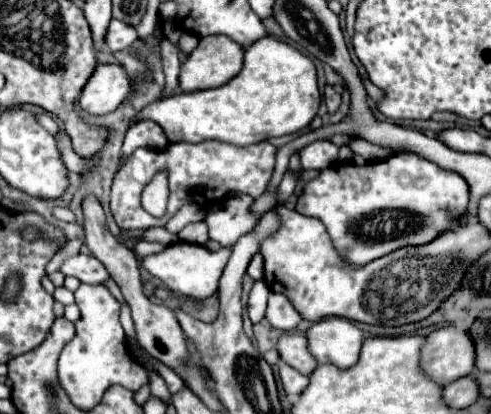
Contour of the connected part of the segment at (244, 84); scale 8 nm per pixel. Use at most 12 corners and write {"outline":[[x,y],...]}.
{"outline":[[263,37],[229,83],[135,119],[171,143],[245,147],[305,129],[311,59]]}

